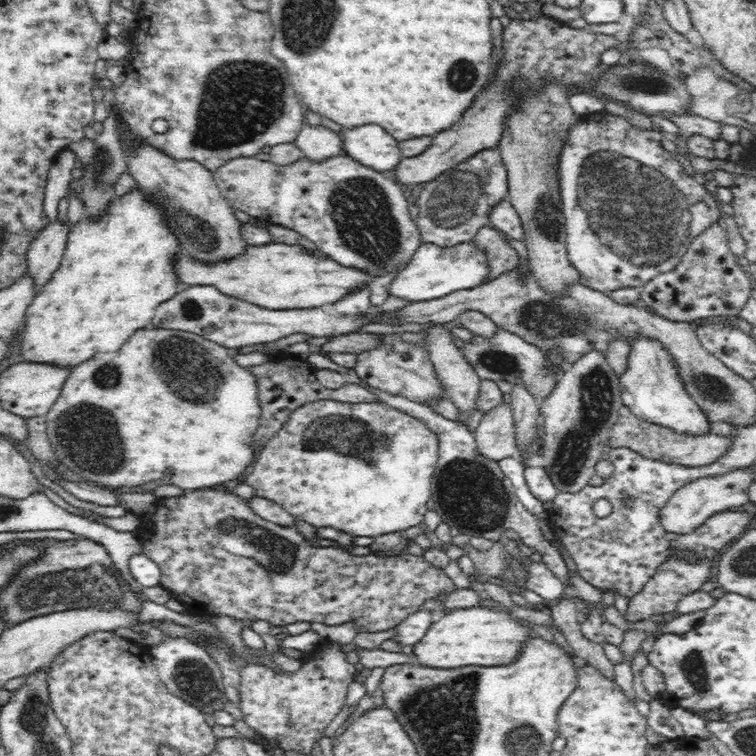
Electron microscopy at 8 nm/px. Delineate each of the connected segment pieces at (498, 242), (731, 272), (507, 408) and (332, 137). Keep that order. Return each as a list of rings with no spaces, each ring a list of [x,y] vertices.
[[[486,225],[478,230],[477,236],[472,240],[489,258],[490,274],[486,282],[500,276],[510,269],[516,269],[520,263],[520,257],[516,256],[514,249],[506,244],[502,233],[493,225]]]
[[[712,224],[683,253],[682,262],[667,273],[660,273],[640,288],[641,300],[646,307],[672,322],[691,322],[708,317],[739,316],[754,288],[745,268],[735,261],[726,237],[726,225]]]
[[[503,403],[485,413],[473,436],[480,454],[499,461],[516,456],[518,450],[514,434],[511,405]]]
[[[303,125],[295,143],[303,156],[314,162],[326,161],[328,158],[344,154],[340,133],[325,126]]]

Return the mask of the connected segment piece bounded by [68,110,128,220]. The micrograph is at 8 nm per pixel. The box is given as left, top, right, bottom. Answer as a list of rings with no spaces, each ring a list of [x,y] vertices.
[[[109,113],[106,119],[102,121],[103,131],[97,134],[95,139],[87,139],[83,137],[80,142],[74,141],[68,145],[70,150],[74,150],[76,156],[84,165],[83,176],[82,176],[82,191],[80,199],[85,205],[86,214],[84,218],[102,218],[102,214],[106,210],[106,207],[118,200],[118,195],[114,192],[114,184],[120,180],[120,175],[128,172],[127,166],[127,154],[122,151],[121,144],[119,143],[118,129],[118,118],[116,114]]]

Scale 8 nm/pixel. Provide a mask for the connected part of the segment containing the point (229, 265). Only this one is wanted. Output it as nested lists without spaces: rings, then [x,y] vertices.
[[[262,244],[246,246],[234,260],[214,266],[200,264],[188,256],[178,256],[176,272],[180,282],[190,286],[216,286],[222,294],[270,310],[326,308],[354,290],[364,289],[374,277],[362,269],[344,267],[322,251],[307,250],[301,245]]]

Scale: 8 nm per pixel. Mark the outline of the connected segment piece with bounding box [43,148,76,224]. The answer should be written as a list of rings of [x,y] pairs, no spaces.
[[[67,148],[62,149],[47,176],[43,207],[45,214],[49,217],[50,224],[58,221],[58,203],[65,198],[67,187],[72,181],[71,172],[75,168],[75,157],[75,154],[68,152]]]

